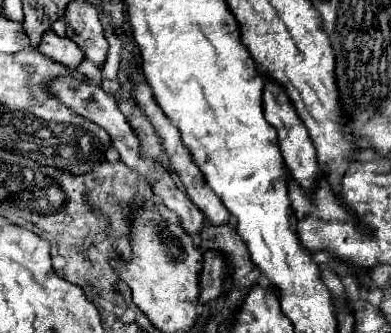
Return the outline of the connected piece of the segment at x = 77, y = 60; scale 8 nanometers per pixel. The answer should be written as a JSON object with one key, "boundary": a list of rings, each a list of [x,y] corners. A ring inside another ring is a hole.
{"boundary":[[[52,30],[44,34],[38,50],[44,56],[52,58],[54,62],[60,62],[60,64],[70,66],[70,68],[78,68],[84,60],[84,52],[70,38],[60,38]]]}

